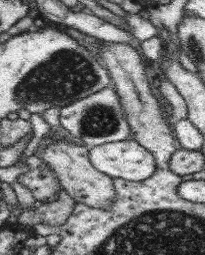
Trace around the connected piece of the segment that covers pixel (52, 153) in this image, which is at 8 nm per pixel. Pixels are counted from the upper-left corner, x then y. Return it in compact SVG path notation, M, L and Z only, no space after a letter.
M61 139L53 140L51 146L40 149L37 153L43 161L51 165L55 177L61 180L61 186L71 194L76 202L85 202L85 204L95 208L108 209L113 204L117 194L114 179L93 166L90 149L88 145L79 146Z

